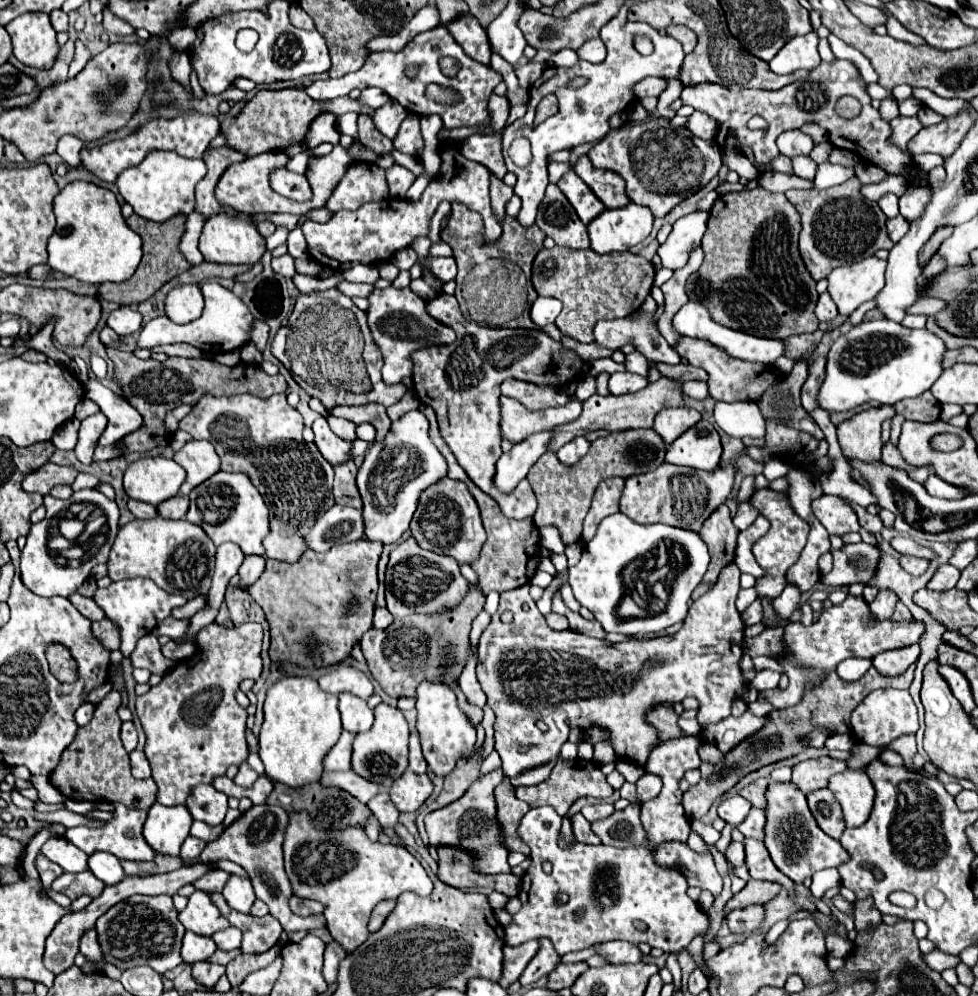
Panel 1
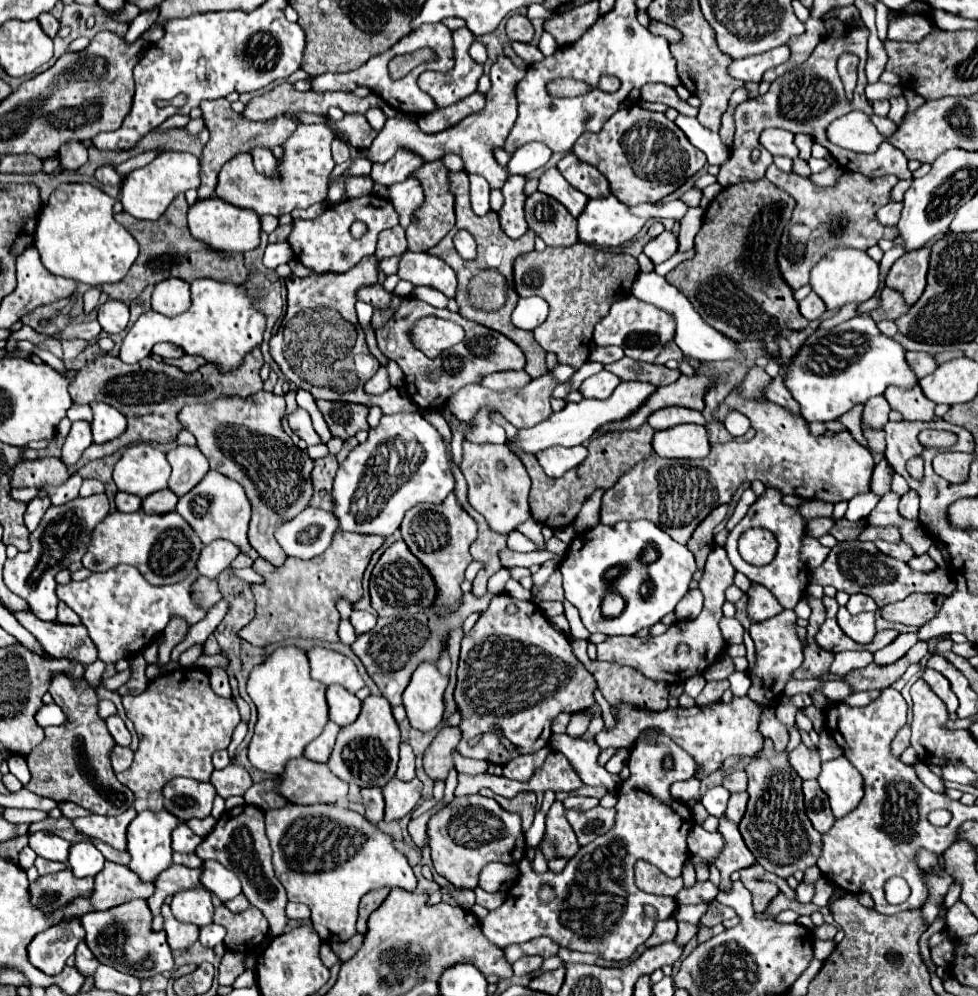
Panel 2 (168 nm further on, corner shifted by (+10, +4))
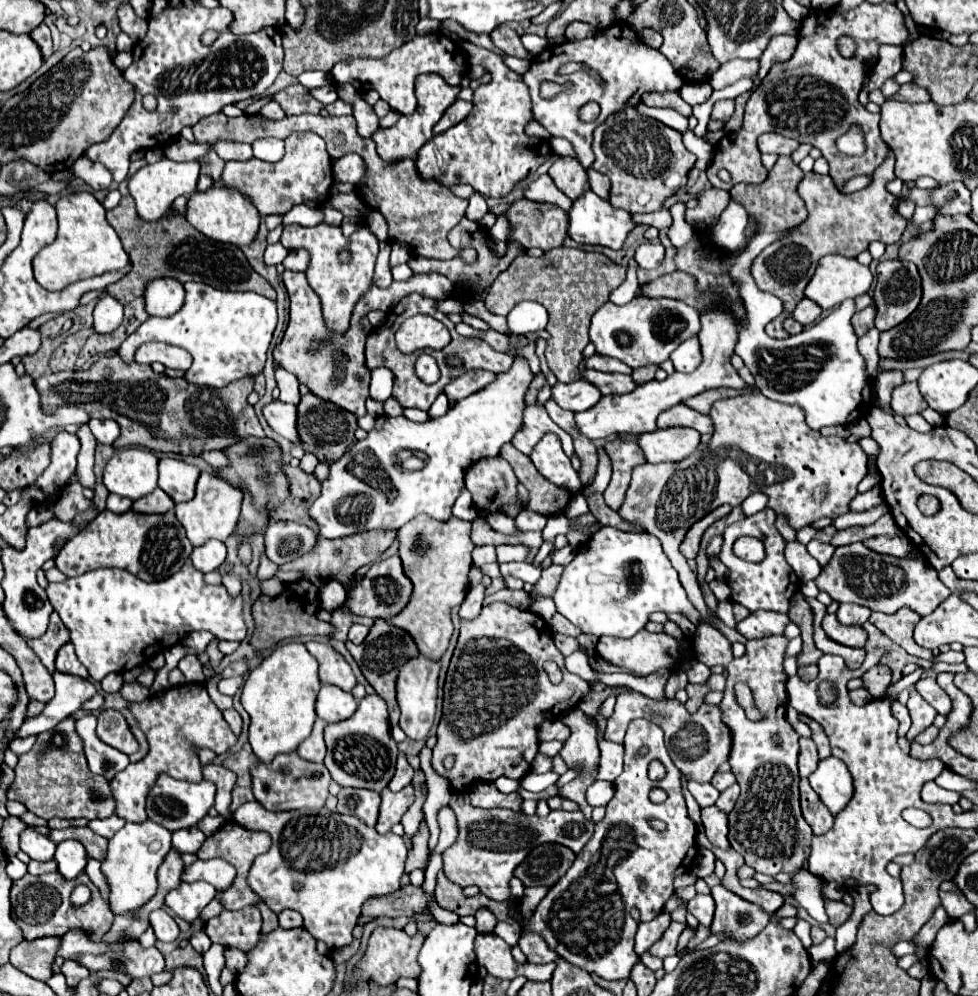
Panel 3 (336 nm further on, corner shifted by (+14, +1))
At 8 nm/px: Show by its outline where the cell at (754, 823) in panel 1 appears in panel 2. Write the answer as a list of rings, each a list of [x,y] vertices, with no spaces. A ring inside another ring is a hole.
[[[735,793],[735,795],[731,795],[729,805],[727,805],[727,813],[725,813],[725,817],[727,817],[729,821],[733,821],[733,823],[739,823],[741,815],[745,815],[747,799],[749,799],[749,797],[747,797],[747,793]]]

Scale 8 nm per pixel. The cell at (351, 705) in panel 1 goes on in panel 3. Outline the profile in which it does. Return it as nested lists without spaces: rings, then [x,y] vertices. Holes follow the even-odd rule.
[[[325,684],[321,686],[315,702],[315,712],[325,722],[341,722],[349,718],[357,710],[357,700],[351,692],[343,692],[337,686]]]

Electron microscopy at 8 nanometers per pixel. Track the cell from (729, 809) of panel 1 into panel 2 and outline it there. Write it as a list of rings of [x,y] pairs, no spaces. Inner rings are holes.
[[[711,787],[711,789],[703,795],[701,803],[703,803],[703,807],[707,809],[709,815],[721,817],[721,815],[725,815],[729,797],[731,797],[731,793],[729,793],[725,787]]]

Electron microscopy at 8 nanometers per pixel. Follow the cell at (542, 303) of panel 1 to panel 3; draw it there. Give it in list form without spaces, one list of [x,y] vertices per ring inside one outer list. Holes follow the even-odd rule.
[[[519,302],[507,316],[509,330],[513,334],[535,334],[547,326],[547,310],[537,302]]]

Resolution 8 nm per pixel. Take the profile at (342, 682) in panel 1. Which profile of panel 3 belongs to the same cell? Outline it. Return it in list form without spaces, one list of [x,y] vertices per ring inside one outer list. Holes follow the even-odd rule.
[[[307,642],[307,650],[319,660],[319,678],[321,684],[333,684],[339,686],[345,692],[351,692],[351,688],[357,684],[355,674],[347,660],[327,642]]]

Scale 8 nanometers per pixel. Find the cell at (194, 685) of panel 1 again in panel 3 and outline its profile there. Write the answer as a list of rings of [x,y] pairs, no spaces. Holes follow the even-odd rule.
[[[191,682],[167,690],[163,698],[149,696],[145,702],[135,702],[131,704],[131,712],[149,740],[149,752],[143,760],[129,764],[123,772],[119,772],[111,780],[111,790],[117,802],[115,814],[125,822],[143,822],[147,820],[145,796],[161,772],[177,780],[201,782],[203,774],[195,748],[209,748],[215,754],[223,754],[237,742],[237,736],[229,730],[221,710],[211,702],[207,688],[199,688]]]

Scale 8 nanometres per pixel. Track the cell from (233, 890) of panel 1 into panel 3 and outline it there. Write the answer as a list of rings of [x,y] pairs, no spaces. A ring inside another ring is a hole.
[[[221,858],[195,860],[191,866],[185,866],[185,870],[181,874],[181,880],[185,880],[185,882],[205,880],[205,882],[213,884],[217,890],[229,888],[233,884],[233,878],[235,878],[233,866]]]

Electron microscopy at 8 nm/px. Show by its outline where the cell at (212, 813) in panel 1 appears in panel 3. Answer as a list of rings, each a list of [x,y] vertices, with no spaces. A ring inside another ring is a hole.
[[[159,774],[155,786],[151,786],[151,790],[147,794],[145,810],[147,810],[147,816],[153,822],[175,832],[175,830],[181,830],[181,828],[195,826],[207,814],[207,810],[213,806],[213,798],[215,798],[215,786],[209,780],[183,782],[183,780],[171,778],[169,774]]]

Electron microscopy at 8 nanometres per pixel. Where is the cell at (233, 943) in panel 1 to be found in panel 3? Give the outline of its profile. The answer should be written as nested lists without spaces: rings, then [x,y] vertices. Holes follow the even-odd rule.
[[[197,930],[197,932],[193,932],[193,934],[189,936],[189,944],[191,944],[199,954],[205,954],[205,952],[209,950],[209,946],[211,946],[211,940],[209,940],[209,936],[207,936],[203,930]]]

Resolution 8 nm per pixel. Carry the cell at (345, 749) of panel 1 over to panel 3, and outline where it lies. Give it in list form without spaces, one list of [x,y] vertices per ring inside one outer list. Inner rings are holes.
[[[321,718],[315,720],[313,724],[313,732],[307,740],[303,740],[297,748],[297,754],[309,762],[323,762],[325,758],[325,742],[323,742],[323,728],[325,722]]]

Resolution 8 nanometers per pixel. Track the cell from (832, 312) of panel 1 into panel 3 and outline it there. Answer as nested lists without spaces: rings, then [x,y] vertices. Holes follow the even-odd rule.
[[[803,298],[803,300],[797,304],[797,308],[795,308],[795,312],[793,312],[793,318],[795,318],[799,324],[809,326],[809,324],[813,324],[813,322],[821,316],[821,312],[823,312],[823,310],[821,310],[813,300]]]

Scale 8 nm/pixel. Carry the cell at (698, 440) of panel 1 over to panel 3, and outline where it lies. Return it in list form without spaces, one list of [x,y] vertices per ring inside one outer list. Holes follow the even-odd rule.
[[[663,428],[641,434],[637,444],[645,454],[645,462],[679,462],[697,450],[699,432],[693,428]]]

